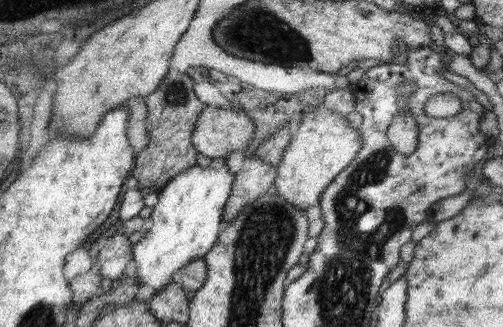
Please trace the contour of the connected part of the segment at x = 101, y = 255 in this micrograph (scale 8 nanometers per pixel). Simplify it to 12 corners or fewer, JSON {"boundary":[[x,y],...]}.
{"boundary":[[127,234],[108,238],[97,253],[104,278],[124,277],[132,262],[133,244]]}

